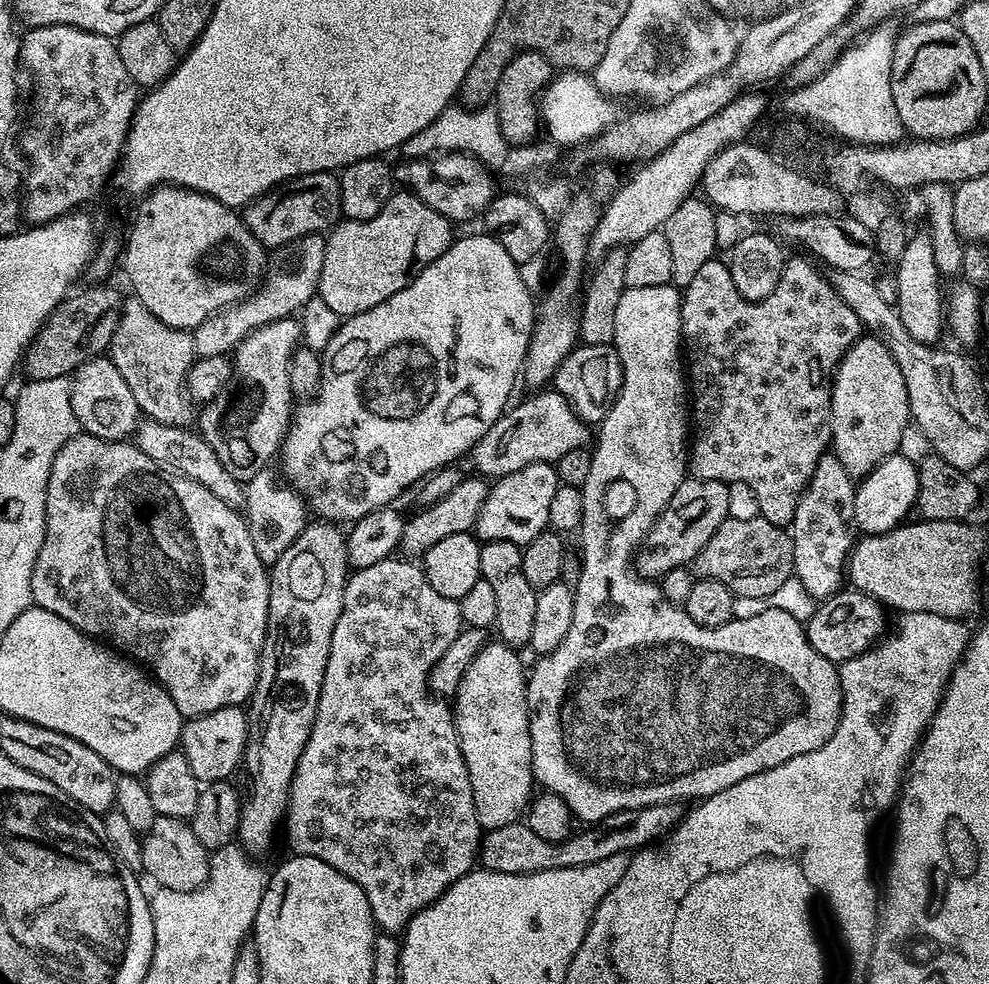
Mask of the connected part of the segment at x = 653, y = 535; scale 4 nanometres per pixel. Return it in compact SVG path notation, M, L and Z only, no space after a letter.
M685 478L678 486L674 498L670 498L670 502L661 510L659 518L652 524L646 543L635 553L635 567L645 578L659 578L670 570L691 565L702 546L710 542L718 526L726 519L729 519L728 484L720 478Z

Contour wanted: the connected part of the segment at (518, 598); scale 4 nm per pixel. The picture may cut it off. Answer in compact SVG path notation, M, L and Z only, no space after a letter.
M497 540L483 541L480 545L480 578L490 582L494 589L498 609L494 632L500 635L497 636L499 643L517 650L530 645L538 589L526 582L526 570L522 570L521 545Z

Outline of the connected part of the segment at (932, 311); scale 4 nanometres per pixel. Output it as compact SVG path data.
M928 234L913 235L909 239L906 250L902 250L902 258L895 261L894 275L897 278L898 298L895 304L902 318L902 326L910 338L922 344L935 345L940 335L946 332L946 296L940 293L942 274L934 260L934 246Z

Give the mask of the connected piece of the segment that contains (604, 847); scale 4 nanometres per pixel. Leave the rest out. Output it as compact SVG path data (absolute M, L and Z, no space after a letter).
M680 802L655 804L645 808L628 808L624 812L609 816L603 821L602 827L588 826L583 829L585 832L573 831L568 839L558 842L538 838L538 834L534 834L534 830L530 830L526 822L498 826L487 829L481 835L478 860L487 871L502 874L530 874L542 870L558 870L593 864L602 862L602 858L632 854L637 850L644 850L655 845L652 843L659 836L667 837L685 815L685 805Z

